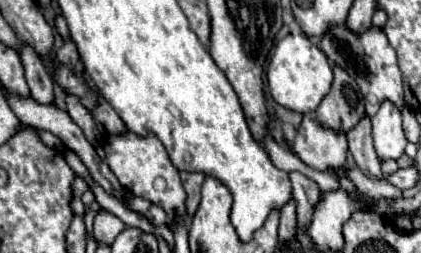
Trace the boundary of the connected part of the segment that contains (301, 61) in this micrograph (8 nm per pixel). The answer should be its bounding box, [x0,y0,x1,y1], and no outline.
[267,34,333,114]

